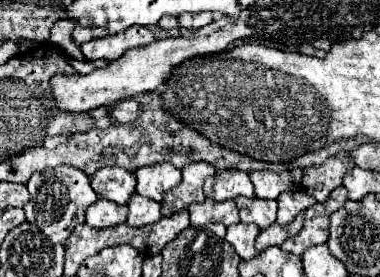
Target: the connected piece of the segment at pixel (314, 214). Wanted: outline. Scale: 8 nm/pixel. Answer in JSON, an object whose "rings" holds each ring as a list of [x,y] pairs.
{"rings":[[[338,187],[332,191],[326,203],[316,203],[310,209],[304,211],[304,227],[296,237],[290,237],[282,243],[282,249],[294,255],[302,255],[308,247],[320,245],[328,241],[328,227],[330,227],[330,215],[342,207],[348,199],[348,191],[344,187]]]}

